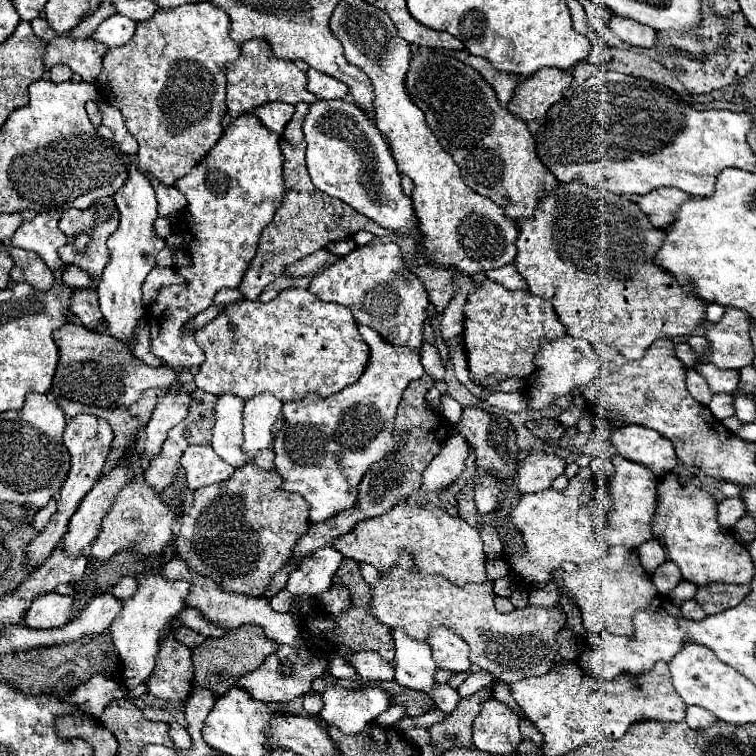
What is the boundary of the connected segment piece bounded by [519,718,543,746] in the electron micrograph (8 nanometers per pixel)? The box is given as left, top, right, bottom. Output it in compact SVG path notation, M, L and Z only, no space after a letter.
M523 718L519 728L521 728L521 734L523 734L523 738L529 738L529 740L533 740L533 742L535 742L535 744L539 744L539 746L543 744L543 734L541 734L541 732L535 728L535 724L533 724L531 720Z

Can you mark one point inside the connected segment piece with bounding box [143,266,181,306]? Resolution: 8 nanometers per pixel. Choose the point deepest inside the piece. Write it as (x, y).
(159, 277)

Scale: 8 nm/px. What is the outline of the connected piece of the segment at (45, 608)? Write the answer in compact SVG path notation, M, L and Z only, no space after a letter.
M47 594L33 600L29 612L25 614L25 624L29 628L61 628L73 620L75 598L61 594Z

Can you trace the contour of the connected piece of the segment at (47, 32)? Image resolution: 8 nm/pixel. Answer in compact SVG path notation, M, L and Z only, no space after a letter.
M35 18L35 20L31 22L31 26L33 26L33 32L35 32L41 40L45 40L45 42L49 42L49 40L55 36L55 32L49 28L47 20L43 20L43 18Z

